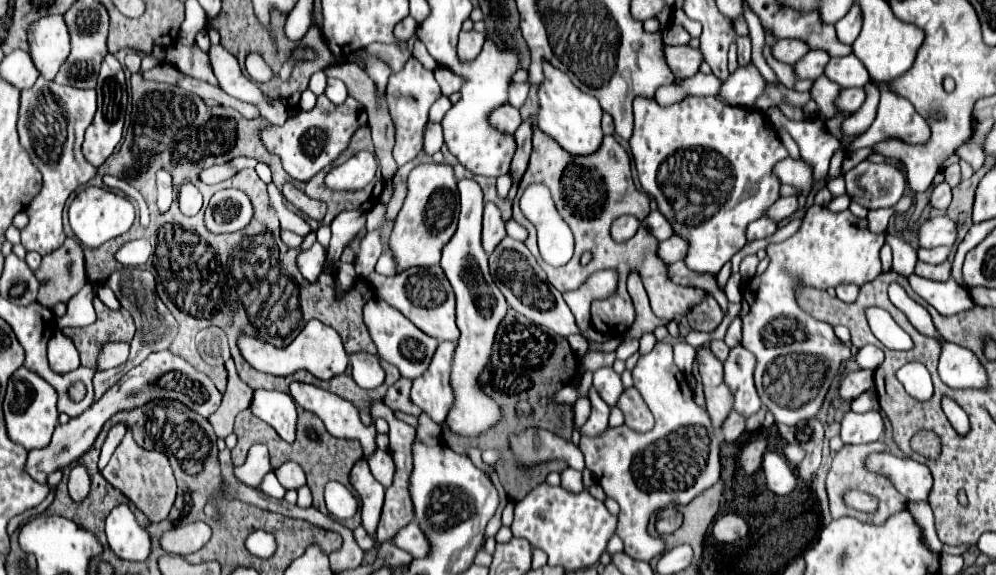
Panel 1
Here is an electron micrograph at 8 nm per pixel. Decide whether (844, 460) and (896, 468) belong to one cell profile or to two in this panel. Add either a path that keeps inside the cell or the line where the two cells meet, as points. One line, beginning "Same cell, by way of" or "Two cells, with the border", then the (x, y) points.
Two cells, with the border (891, 451), (868, 456), (866, 464), (868, 470), (871, 470), (874, 474), (881, 474), (891, 479), (896, 490), (901, 495), (904, 495), (908, 502)

